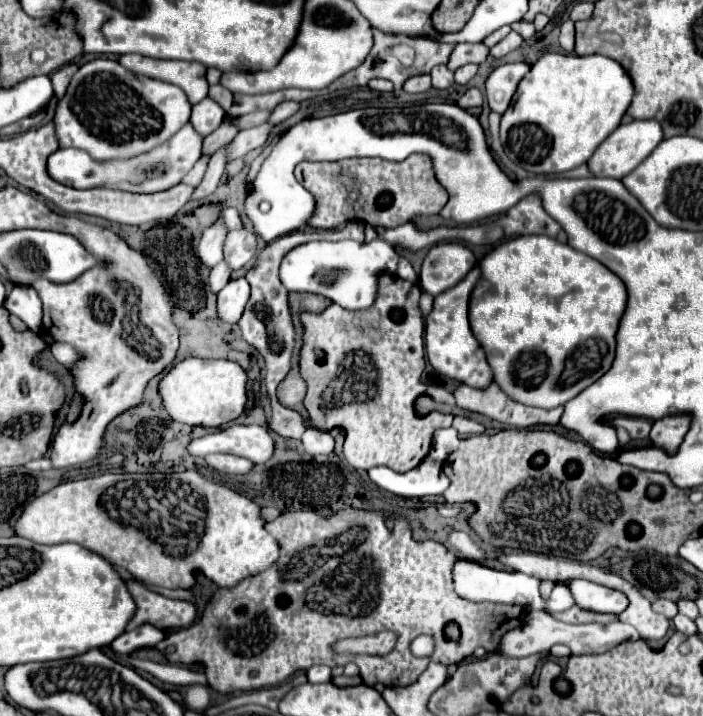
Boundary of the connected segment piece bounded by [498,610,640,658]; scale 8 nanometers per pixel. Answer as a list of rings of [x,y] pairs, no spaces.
[[[534,610],[528,612],[526,616],[526,624],[522,624],[516,630],[510,630],[502,642],[500,642],[500,654],[508,654],[508,656],[530,656],[530,654],[538,654],[538,652],[546,652],[550,650],[554,644],[566,644],[572,654],[600,654],[604,650],[610,650],[612,646],[618,646],[620,642],[626,640],[638,640],[638,632],[626,624],[626,622],[610,622],[610,624],[566,624],[556,620],[552,614],[542,612],[542,610]]]

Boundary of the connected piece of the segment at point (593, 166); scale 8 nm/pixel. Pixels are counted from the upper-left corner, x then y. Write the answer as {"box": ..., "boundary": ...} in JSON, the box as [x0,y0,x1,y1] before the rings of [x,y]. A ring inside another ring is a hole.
{"box":[588,120,664,178],"boundary":[[[634,120],[630,124],[618,126],[608,140],[604,140],[598,150],[594,152],[594,156],[590,158],[588,166],[590,172],[594,176],[610,176],[610,178],[624,178],[626,174],[630,174],[642,160],[646,160],[650,156],[650,152],[662,142],[664,134],[662,128],[656,120]]]}

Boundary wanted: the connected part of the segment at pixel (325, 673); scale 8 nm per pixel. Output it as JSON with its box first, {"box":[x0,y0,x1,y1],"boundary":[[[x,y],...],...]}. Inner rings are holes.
{"box":[306,666,330,684],"boundary":[[[312,666],[306,674],[308,674],[308,682],[312,682],[312,684],[330,682],[330,668],[328,666]]]}

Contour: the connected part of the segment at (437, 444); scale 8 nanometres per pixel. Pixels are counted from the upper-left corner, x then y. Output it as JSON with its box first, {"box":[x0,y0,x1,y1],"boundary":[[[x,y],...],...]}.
{"box":[430,427,460,460],"boundary":[[[453,427],[436,430],[432,450],[430,450],[430,458],[446,460],[448,454],[458,448],[458,442],[460,442],[460,436],[458,436],[458,432]]]}

